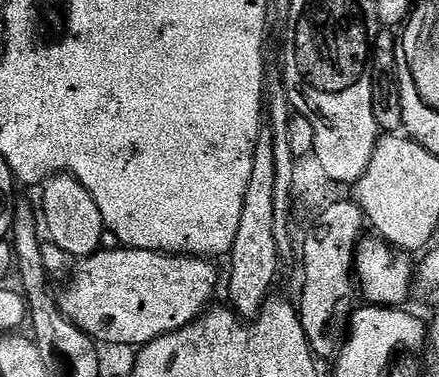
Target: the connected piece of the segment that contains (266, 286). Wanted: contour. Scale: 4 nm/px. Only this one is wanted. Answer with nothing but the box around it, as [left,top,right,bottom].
[225,130,281,318]

